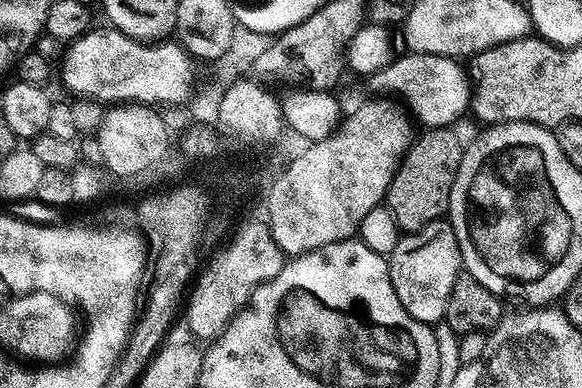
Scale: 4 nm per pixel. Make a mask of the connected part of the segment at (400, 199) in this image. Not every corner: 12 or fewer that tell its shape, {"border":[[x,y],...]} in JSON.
{"border":[[450,128],[423,129],[384,199],[399,231],[449,211],[464,149]]}

